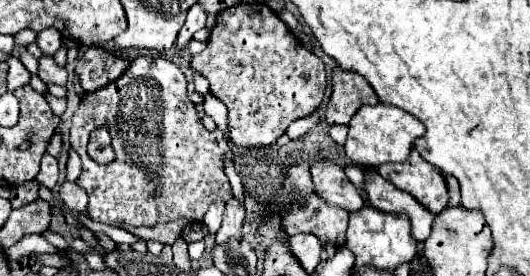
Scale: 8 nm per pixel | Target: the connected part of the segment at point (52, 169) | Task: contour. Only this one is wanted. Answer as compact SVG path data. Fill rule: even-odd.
M44 154L42 164L40 164L40 172L36 176L36 182L44 184L50 190L56 186L56 182L58 182L58 162L50 154Z

